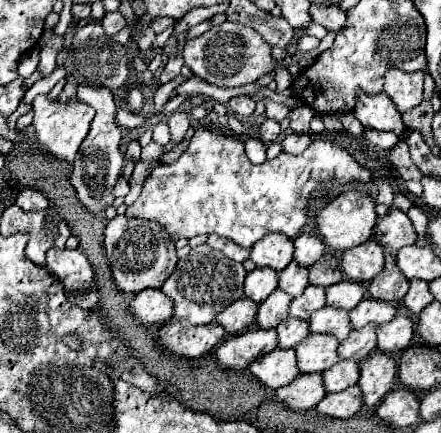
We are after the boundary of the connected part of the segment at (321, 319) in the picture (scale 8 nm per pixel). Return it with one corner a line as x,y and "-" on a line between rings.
325,306
317,312
313,312
309,326
311,326
311,332
333,334
335,338
339,338
339,342
345,340
351,332
351,322
349,322
347,310
333,308
333,306

